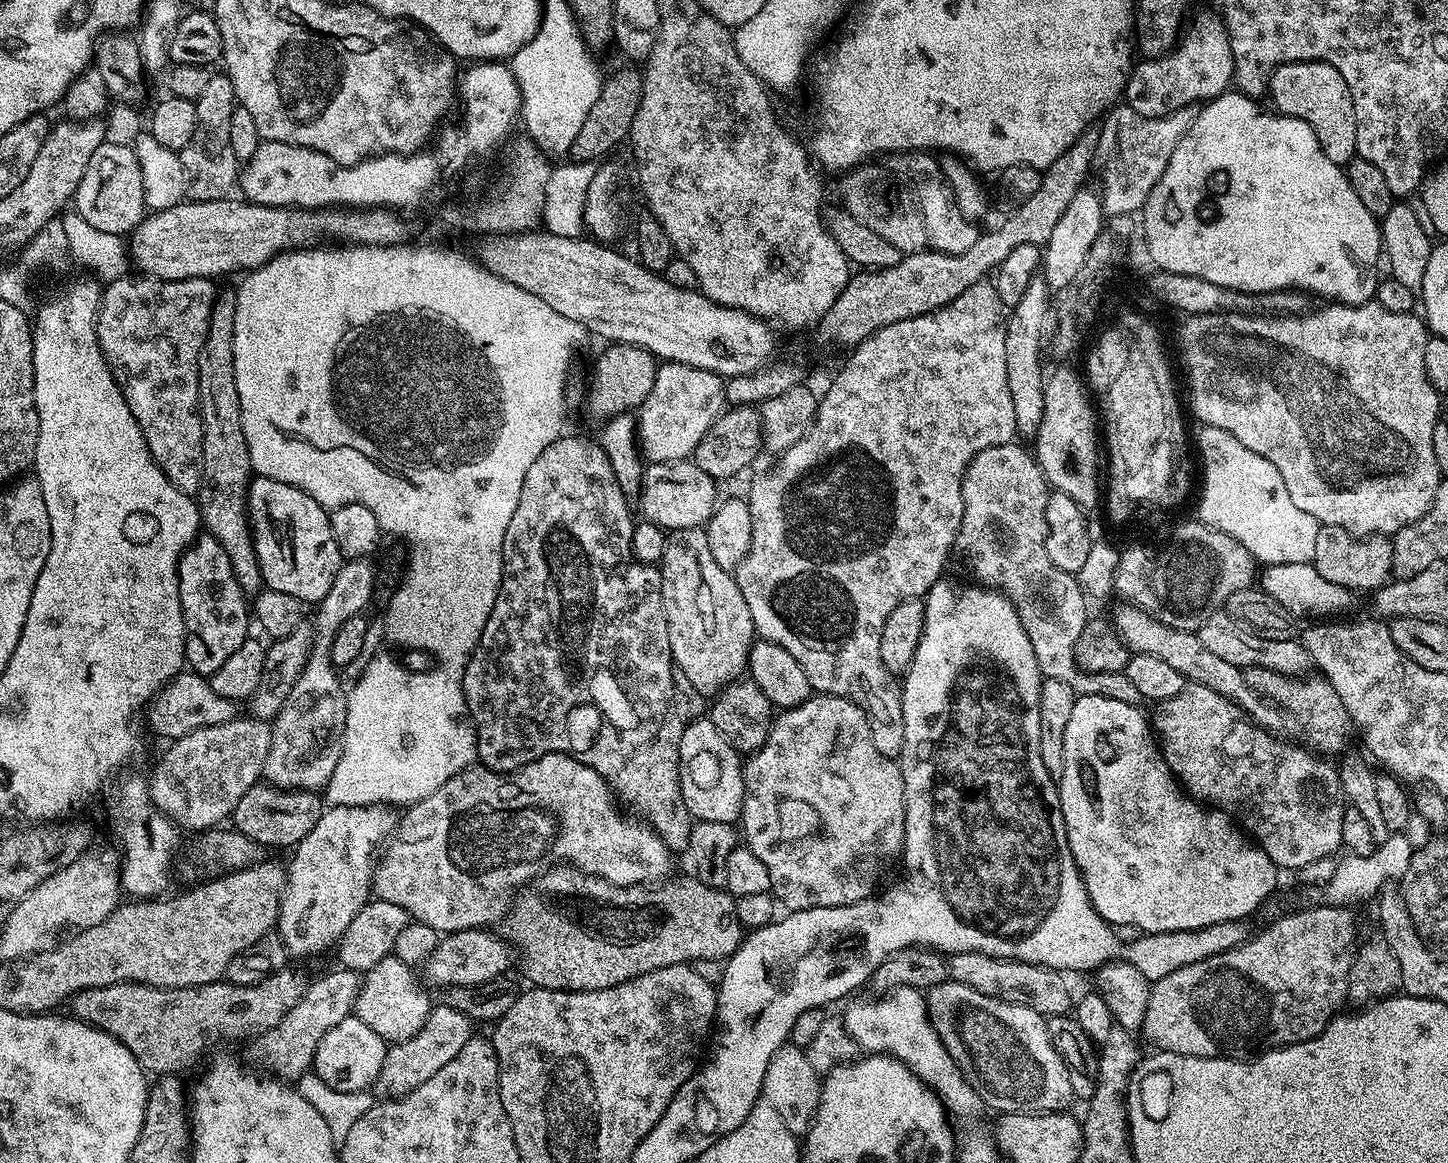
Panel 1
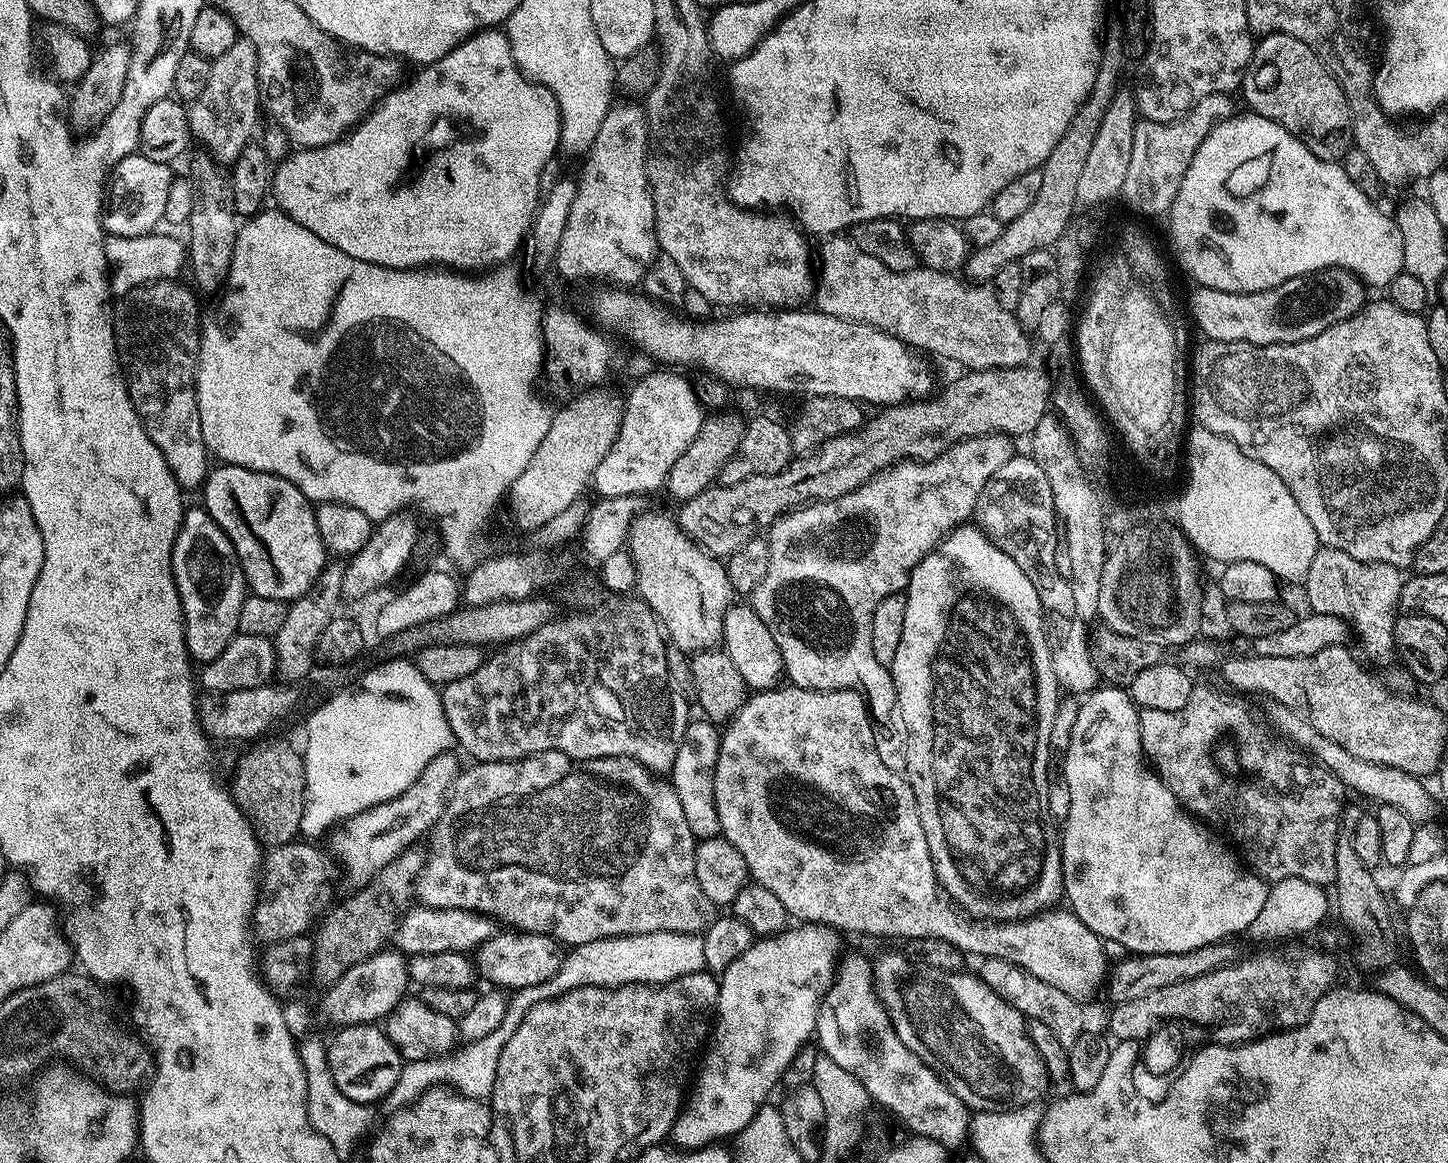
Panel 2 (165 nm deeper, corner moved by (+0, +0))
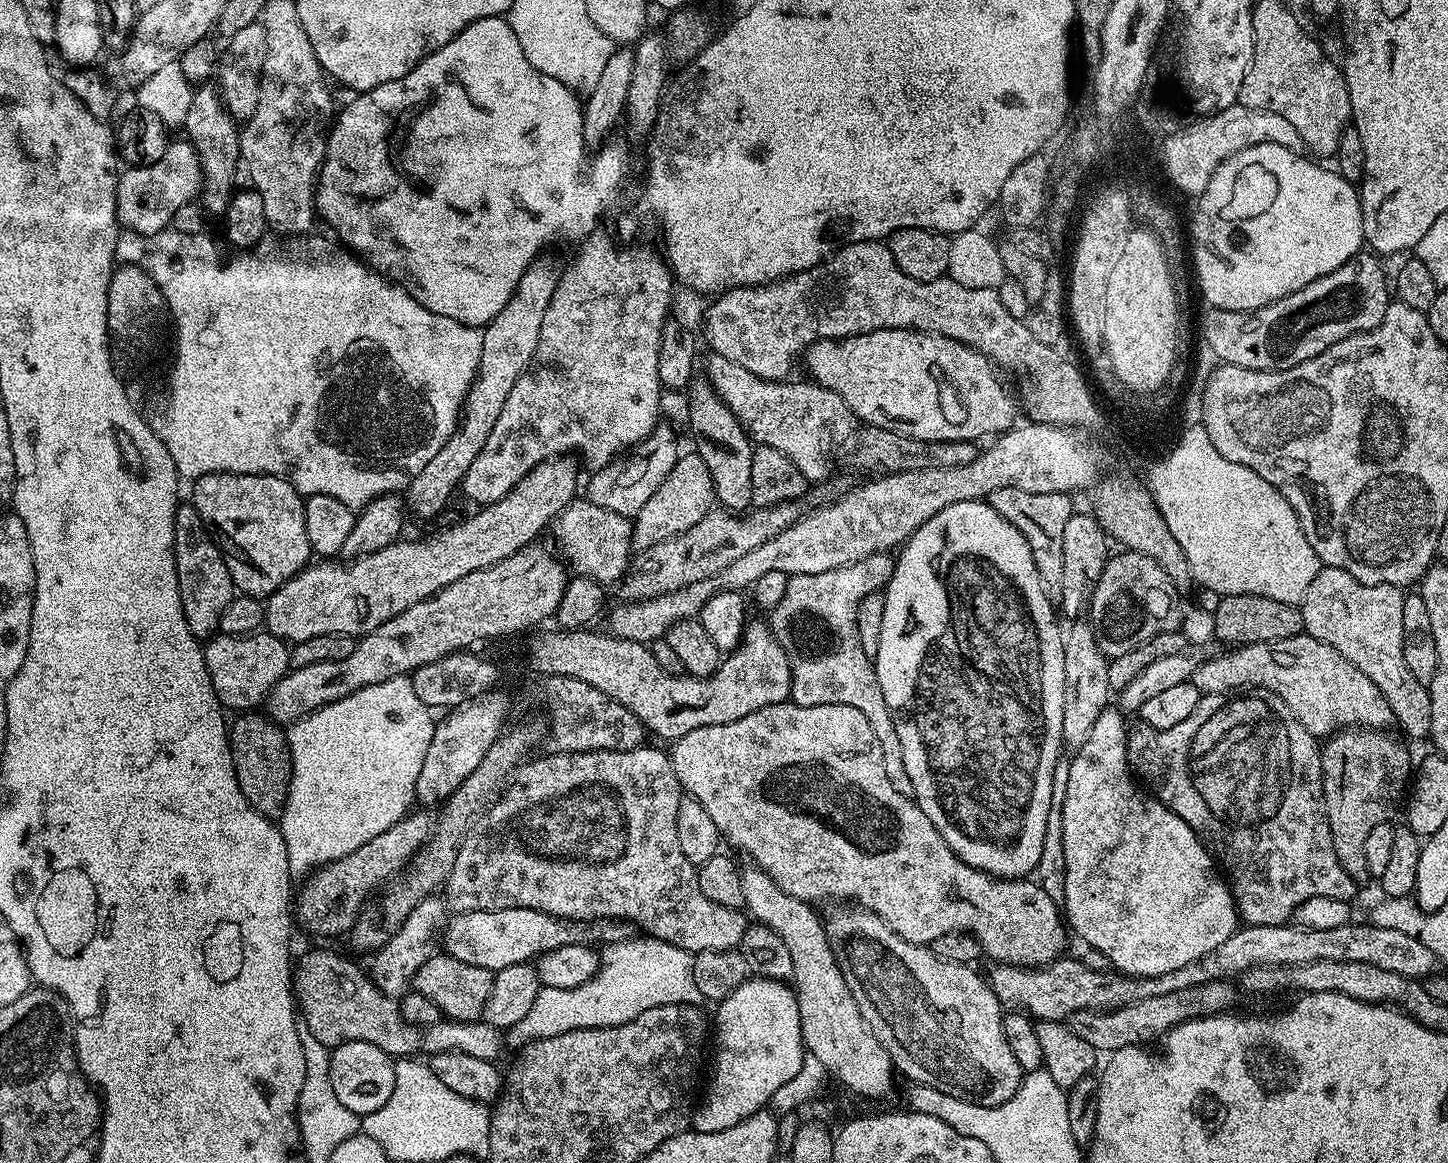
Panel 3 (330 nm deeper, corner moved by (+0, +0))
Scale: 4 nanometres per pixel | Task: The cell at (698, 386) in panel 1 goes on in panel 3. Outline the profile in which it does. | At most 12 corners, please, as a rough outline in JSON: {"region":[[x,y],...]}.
{"region":[[673,429],[589,475],[587,500],[634,518],[674,470]]}

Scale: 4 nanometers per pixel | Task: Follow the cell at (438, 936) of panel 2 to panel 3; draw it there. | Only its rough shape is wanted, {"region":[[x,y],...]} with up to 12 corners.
{"region":[[457,912],[442,948],[494,974],[558,946],[620,944],[623,920]]}

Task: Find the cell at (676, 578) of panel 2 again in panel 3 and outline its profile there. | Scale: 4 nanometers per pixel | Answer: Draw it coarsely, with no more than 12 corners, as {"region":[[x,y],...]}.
{"region":[[577,498],[552,521],[563,563],[605,586],[630,568],[632,520]]}

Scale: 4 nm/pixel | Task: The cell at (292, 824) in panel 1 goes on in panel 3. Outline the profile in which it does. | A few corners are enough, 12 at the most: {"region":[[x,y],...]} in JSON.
{"region":[[256,710],[230,724],[238,786],[279,818],[292,781],[285,729]]}

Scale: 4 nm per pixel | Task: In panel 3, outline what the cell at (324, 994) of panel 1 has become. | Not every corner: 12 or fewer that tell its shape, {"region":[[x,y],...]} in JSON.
{"region":[[428,896],[371,957],[382,994],[403,997],[438,952],[446,904]]}

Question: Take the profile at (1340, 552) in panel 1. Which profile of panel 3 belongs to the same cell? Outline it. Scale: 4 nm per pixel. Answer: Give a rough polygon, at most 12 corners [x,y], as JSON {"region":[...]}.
{"region":[[1321,567],[1304,632],[1342,654],[1430,737],[1430,694],[1402,654],[1394,584]]}

